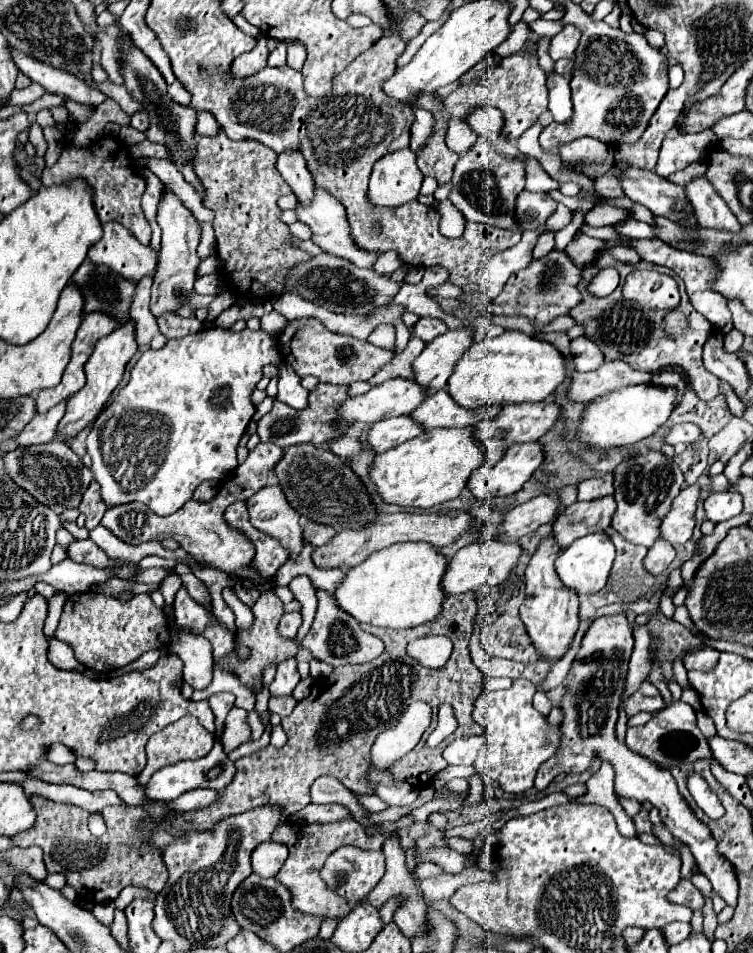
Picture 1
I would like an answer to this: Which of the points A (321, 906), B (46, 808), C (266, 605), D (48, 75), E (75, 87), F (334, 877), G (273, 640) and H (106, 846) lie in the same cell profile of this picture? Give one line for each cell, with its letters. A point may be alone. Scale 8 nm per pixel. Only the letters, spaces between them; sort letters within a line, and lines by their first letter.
A
B H
C G
D E
F

